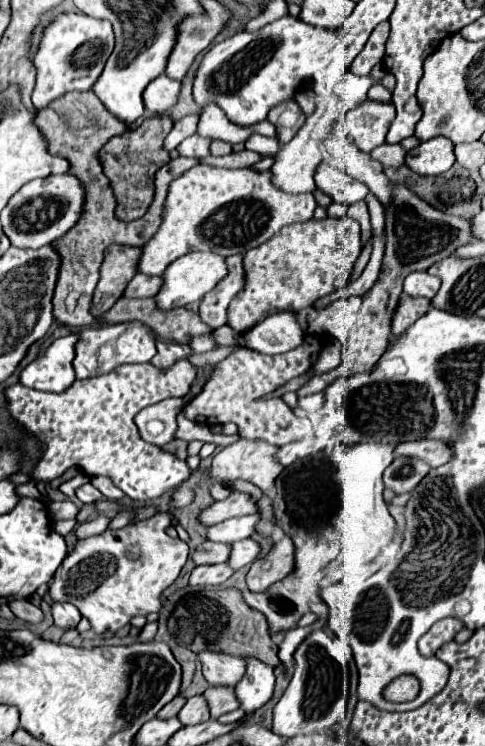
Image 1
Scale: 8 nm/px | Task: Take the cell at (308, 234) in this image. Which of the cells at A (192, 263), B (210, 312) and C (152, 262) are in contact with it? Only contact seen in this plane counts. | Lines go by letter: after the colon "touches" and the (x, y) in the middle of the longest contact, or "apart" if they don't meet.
A: apart
B: touches (239, 290)
C: touches (277, 231)

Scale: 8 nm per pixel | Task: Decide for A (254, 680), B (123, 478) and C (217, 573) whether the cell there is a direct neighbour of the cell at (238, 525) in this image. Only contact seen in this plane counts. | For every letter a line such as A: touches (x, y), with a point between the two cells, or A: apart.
A: apart
B: apart
C: apart

